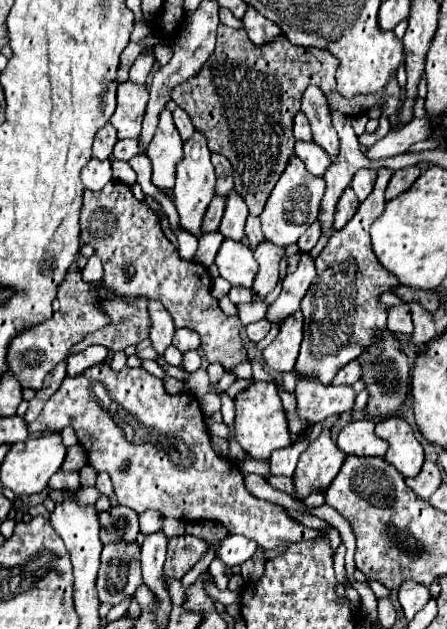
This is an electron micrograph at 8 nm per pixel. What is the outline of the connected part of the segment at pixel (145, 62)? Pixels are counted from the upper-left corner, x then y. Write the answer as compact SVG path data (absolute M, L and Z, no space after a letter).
M141 53L135 59L135 63L133 63L131 71L129 71L129 79L137 81L137 83L145 83L149 73L151 73L151 69L153 69L153 63L155 63L155 55L153 53Z

